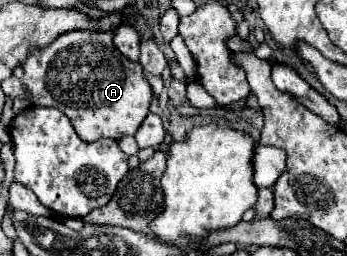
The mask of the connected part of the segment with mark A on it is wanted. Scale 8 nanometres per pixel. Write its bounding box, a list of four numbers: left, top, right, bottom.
[22,32,152,142]

